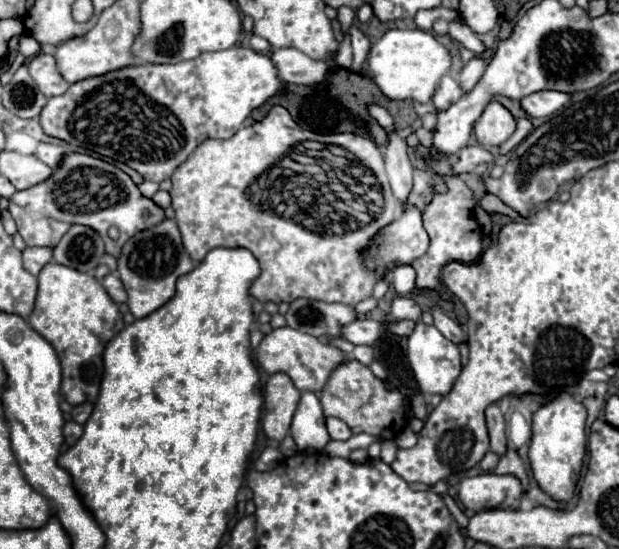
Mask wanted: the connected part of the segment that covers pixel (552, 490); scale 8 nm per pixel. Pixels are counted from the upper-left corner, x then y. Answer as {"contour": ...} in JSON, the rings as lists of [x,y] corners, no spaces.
{"contour":[[[561,393],[557,399],[543,405],[533,415],[533,439],[529,445],[529,463],[533,479],[537,481],[541,491],[545,491],[547,495],[561,503],[569,503],[573,499],[579,481],[587,447],[585,419],[587,419],[585,407],[567,393]]]}

